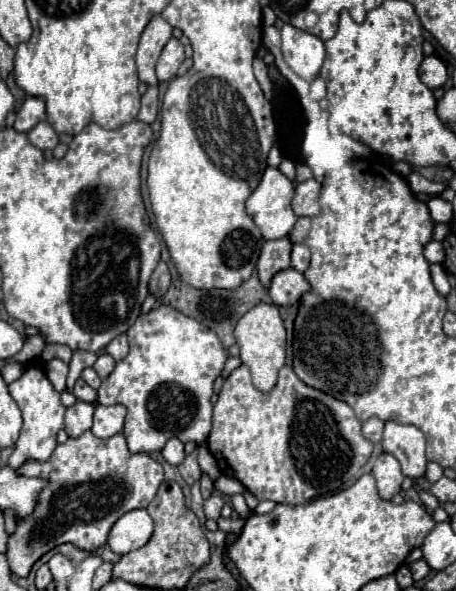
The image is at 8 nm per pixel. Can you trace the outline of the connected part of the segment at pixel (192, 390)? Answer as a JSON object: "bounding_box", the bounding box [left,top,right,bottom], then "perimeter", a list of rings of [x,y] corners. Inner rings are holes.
{"bounding_box":[99,305,225,453],"perimeter":[[[161,305],[151,309],[147,315],[139,315],[139,319],[129,327],[129,355],[115,363],[115,369],[109,373],[109,377],[103,379],[99,387],[99,399],[101,405],[125,405],[127,417],[125,417],[125,429],[123,435],[127,439],[131,453],[153,453],[161,451],[169,439],[179,439],[181,443],[195,441],[197,445],[203,445],[211,433],[211,421],[213,421],[213,383],[221,375],[225,365],[225,349],[211,329],[201,325],[199,321],[183,315],[171,305]]]}

